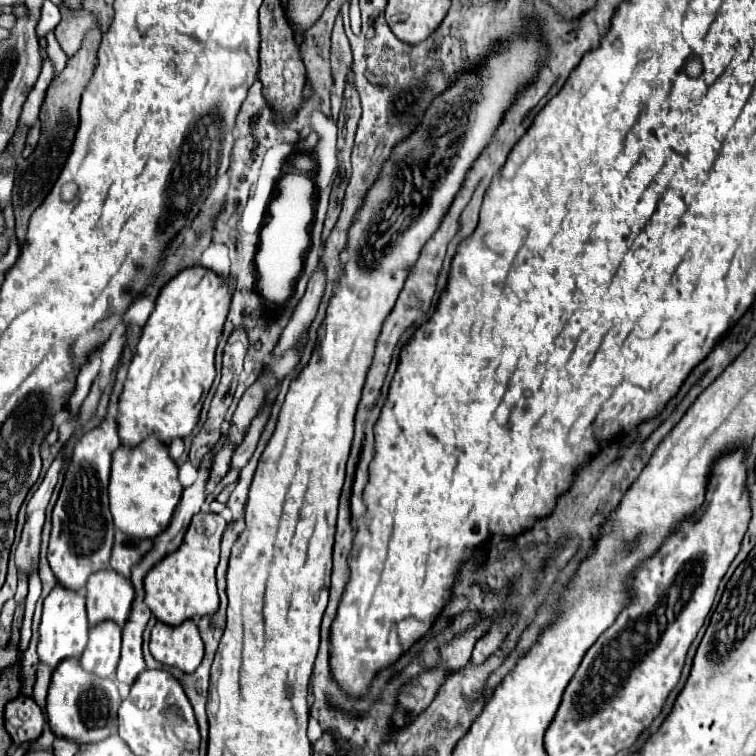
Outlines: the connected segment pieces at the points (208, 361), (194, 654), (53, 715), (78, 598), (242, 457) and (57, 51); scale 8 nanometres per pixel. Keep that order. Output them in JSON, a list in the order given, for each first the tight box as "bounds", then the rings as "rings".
[{"bounds":[116,266,232,448],"rings":[[[194,266],[176,274],[160,290],[156,308],[142,328],[118,400],[116,424],[122,446],[134,448],[152,434],[160,444],[192,434],[200,418],[202,398],[216,376],[214,352],[228,314],[230,294],[232,280]]]},{"bounds":[150,620,204,674],"rings":[[[186,620],[180,626],[156,622],[152,628],[150,652],[160,664],[192,674],[204,658],[204,644],[194,620]]]},{"bounds":[46,660,120,744],"rings":[[[64,660],[56,672],[52,672],[52,682],[48,688],[46,716],[52,732],[58,738],[74,740],[78,744],[100,742],[110,736],[118,720],[120,694],[114,680],[96,680],[80,668],[78,660]]]},{"bounds":[38,584,88,670],"rings":[[[56,584],[56,588],[44,600],[40,642],[38,642],[40,662],[44,662],[54,670],[64,658],[80,658],[86,644],[88,644],[88,620],[86,620],[84,596],[80,592],[68,592],[66,588],[60,588],[60,584]]]},{"bounds":[230,410,268,470],"rings":[[[264,410],[258,418],[252,420],[252,424],[250,424],[250,428],[248,428],[242,444],[236,448],[236,452],[234,452],[234,456],[232,456],[232,462],[230,462],[230,468],[232,468],[232,470],[242,470],[242,466],[248,464],[248,460],[252,458],[252,454],[254,454],[254,450],[256,450],[260,432],[262,432],[262,428],[266,426],[266,422],[268,422],[268,410]]]},{"bounds":[45,31,68,76],"rings":[[[50,31],[46,36],[45,39],[47,41],[47,55],[52,60],[54,67],[55,67],[55,74],[54,76],[58,76],[63,69],[66,66],[66,63],[68,61],[68,57],[62,49],[60,48],[60,45],[58,44],[54,31]]]}]

